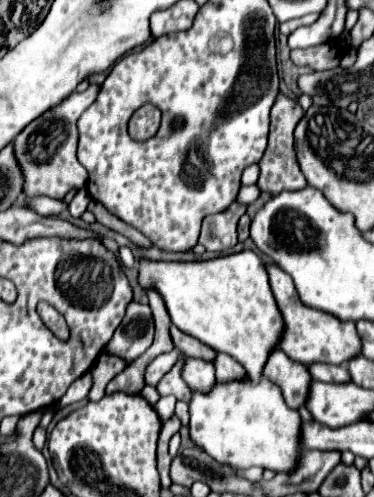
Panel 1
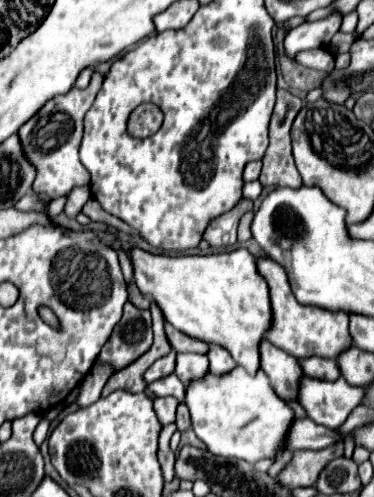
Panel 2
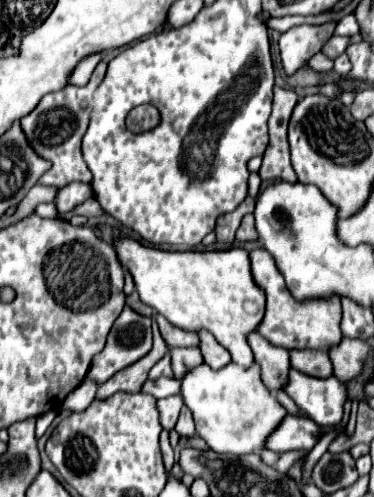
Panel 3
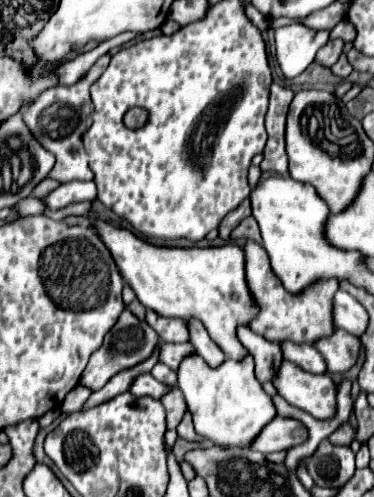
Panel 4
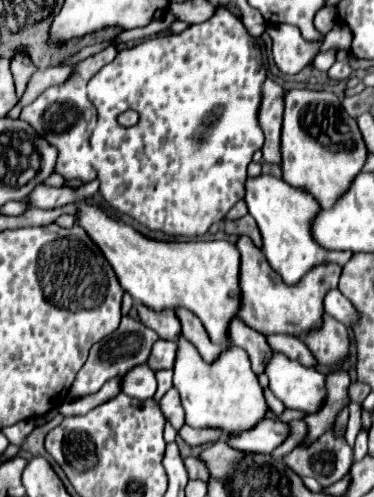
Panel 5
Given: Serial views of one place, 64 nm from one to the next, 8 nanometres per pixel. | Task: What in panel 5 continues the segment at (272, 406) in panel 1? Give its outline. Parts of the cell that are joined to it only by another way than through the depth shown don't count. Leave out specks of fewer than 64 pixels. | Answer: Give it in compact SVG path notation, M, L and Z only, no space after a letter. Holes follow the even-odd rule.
M180 338L174 364L174 388L182 396L186 424L192 428L218 428L224 436L238 436L246 430L252 430L260 420L266 418L266 412L270 410L264 398L264 390L260 388L258 378L250 368L250 358L238 346L222 350L216 362L206 364L194 346Z

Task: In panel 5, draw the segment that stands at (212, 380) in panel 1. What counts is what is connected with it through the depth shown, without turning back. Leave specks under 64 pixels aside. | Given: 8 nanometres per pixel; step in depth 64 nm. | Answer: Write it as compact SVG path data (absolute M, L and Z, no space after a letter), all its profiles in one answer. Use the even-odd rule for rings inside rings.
M158 340L152 346L152 356L148 358L148 366L152 370L160 370L160 368L172 368L174 360L176 360L176 352L178 352L178 344L176 342L168 342L168 340Z

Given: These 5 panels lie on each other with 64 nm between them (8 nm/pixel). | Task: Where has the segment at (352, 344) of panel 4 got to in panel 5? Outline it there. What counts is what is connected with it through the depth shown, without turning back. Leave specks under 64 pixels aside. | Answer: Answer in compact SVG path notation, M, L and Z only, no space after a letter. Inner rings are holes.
M328 314L324 316L324 328L320 328L320 332L308 332L308 336L304 336L304 342L318 358L318 362L328 368L342 366L348 360L350 332L344 328L344 324L332 320Z

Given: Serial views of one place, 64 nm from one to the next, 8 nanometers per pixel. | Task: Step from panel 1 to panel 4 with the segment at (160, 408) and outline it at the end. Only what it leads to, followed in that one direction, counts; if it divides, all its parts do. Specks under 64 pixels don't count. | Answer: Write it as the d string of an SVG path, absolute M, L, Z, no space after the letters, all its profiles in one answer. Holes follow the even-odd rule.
M174 388L172 392L168 392L168 396L162 396L160 402L164 404L164 410L166 410L166 428L174 430L186 412L184 396L178 388Z

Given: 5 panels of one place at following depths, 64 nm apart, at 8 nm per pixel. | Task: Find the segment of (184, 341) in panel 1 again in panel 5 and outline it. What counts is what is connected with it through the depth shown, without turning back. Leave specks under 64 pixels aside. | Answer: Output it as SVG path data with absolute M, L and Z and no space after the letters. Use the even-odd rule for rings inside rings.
M138 306L140 320L152 328L162 340L178 340L182 336L182 326L180 320L176 318L174 312L152 312L150 308Z

